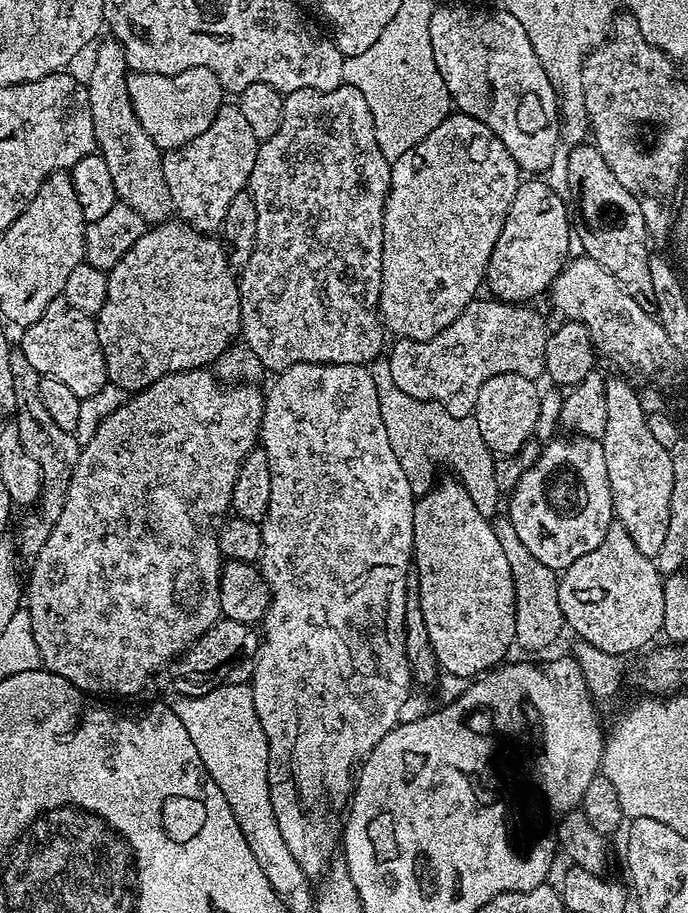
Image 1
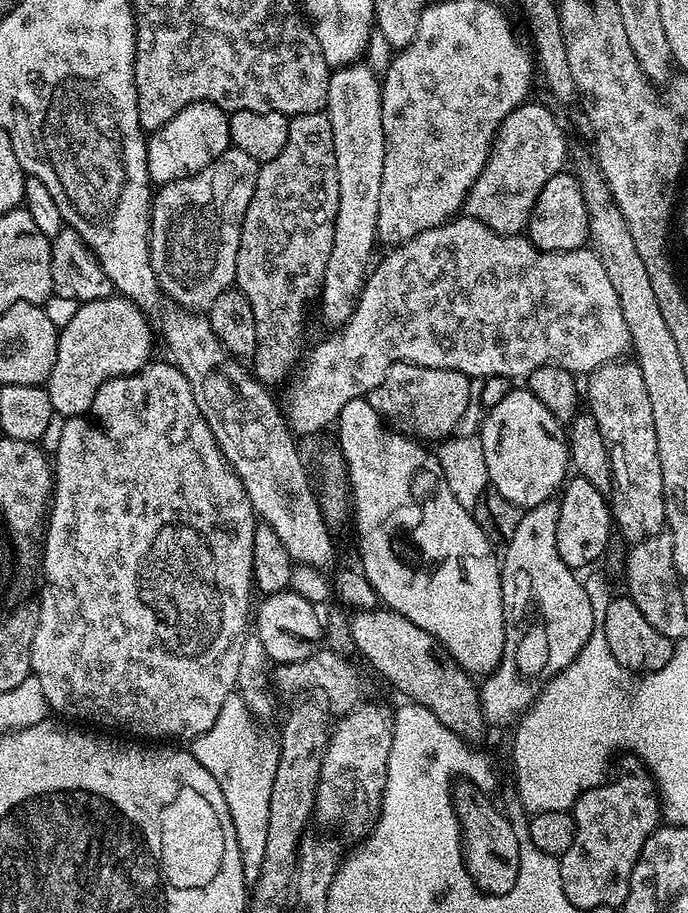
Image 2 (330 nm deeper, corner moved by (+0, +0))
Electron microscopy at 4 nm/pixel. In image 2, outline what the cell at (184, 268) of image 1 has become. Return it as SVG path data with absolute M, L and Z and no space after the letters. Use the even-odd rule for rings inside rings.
M120 294L105 296L102 300L90 300L81 303L76 309L74 318L59 329L57 342L57 360L53 372L48 375L46 387L52 403L53 413L60 418L71 418L85 415L91 409L94 398L100 387L116 376L131 376L141 371L149 363L148 355L152 352L152 328L144 317L145 309L133 300Z

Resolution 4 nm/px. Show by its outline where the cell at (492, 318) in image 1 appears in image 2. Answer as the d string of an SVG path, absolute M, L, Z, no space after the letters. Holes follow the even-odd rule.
M389 364L386 378L382 378L374 391L367 393L366 398L374 406L374 410L380 413L381 417L397 420L397 425L405 424L407 431L413 437L421 436L424 440L443 441L460 424L460 419L468 412L468 403L474 400L474 390L472 394L473 381L464 373L456 371L454 368L427 368L421 364Z

